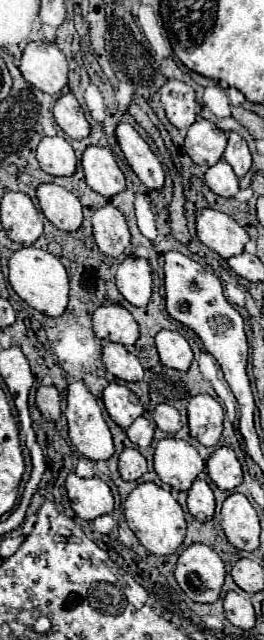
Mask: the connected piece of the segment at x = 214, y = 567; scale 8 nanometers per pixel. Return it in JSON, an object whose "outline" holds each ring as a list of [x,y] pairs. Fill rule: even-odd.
{"outline":[[[192,543],[178,557],[174,575],[182,591],[192,601],[214,603],[220,597],[226,569],[212,547],[204,543]]]}

